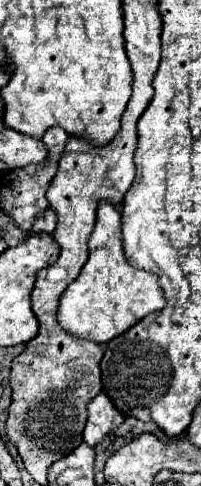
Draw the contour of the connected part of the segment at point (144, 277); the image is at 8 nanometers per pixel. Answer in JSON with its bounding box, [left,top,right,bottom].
[58,201,166,343]

